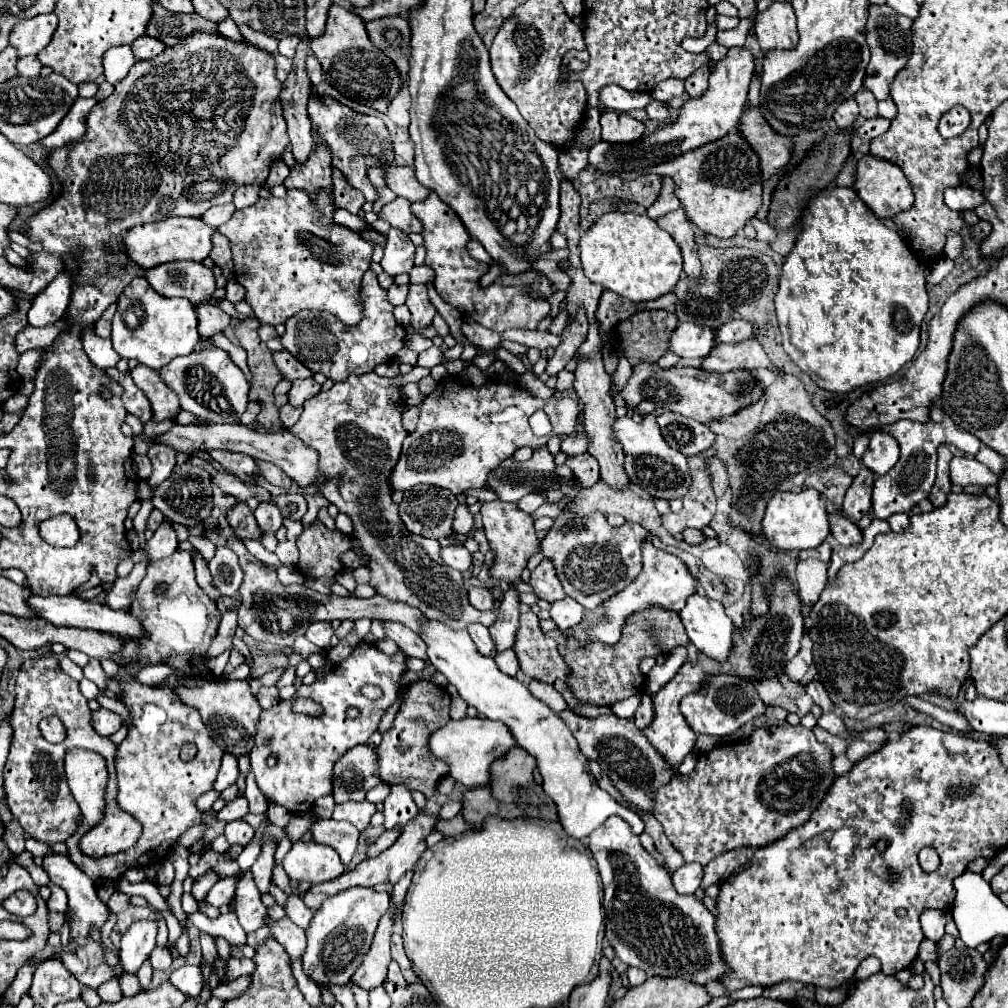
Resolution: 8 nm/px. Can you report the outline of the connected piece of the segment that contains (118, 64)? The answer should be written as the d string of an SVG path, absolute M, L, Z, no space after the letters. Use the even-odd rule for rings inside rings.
M115 46L109 48L103 56L103 68L105 68L105 78L109 84L117 84L127 76L131 66L135 64L135 56L131 52L131 46Z

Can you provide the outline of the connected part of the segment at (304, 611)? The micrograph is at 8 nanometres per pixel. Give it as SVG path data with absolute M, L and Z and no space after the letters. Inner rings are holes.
M229 540L227 544L237 556L239 556L239 564L245 572L243 584L239 588L241 594L241 606L239 606L239 626L257 642L267 642L273 644L279 650L291 648L291 642L297 636L305 634L305 628L311 622L317 620L359 620L359 618L381 618L381 620L391 620L391 622L401 622L403 626L411 628L413 632L421 634L423 632L423 620L425 614L419 608L413 608L409 604L403 602L391 602L383 596L373 596L369 600L361 600L355 596L335 596L335 594L319 594L315 590L305 588L303 584L293 584L293 586L285 586L277 580L275 572L269 572L255 556L251 556L247 552L247 548L243 546L241 540Z

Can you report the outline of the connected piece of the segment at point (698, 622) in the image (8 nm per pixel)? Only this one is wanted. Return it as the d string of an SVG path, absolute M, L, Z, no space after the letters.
M693 594L689 596L679 616L691 642L697 646L699 652L707 654L717 662L727 660L729 652L733 650L735 626L725 614L721 602Z

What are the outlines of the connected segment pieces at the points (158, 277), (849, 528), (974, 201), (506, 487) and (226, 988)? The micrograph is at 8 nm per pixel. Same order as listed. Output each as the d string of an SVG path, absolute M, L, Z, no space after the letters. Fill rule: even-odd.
M177 260L153 266L145 272L145 278L157 294L167 298L181 296L193 306L209 302L217 288L213 270L193 260Z
M829 516L829 524L831 524L831 534L835 536L835 540L843 546L851 546L851 544L861 544L863 534L857 528L857 524L853 524L851 520L845 520L843 516Z
M957 186L957 188L947 188L945 190L945 204L951 210L973 210L979 204L983 204L983 198L979 196L977 190L969 188L969 186Z
M539 448L533 452L533 456L525 462L517 462L513 456L505 458L499 468L489 472L489 480L487 480L487 488L493 490L501 500L505 502L513 502L513 498L523 498L525 496L525 488L531 488L531 492L541 494L545 498L547 504L557 504L557 502L567 502L563 512L567 510L567 506L571 502L575 502L577 494L579 494L579 484L575 482L573 472L567 466L555 466L553 462L553 454L547 448Z
M250 975L241 976L228 984L220 983L211 991L211 994L224 1001L230 1000L231 998L235 998L239 996L239 994L245 992L245 990L249 988L250 983Z

